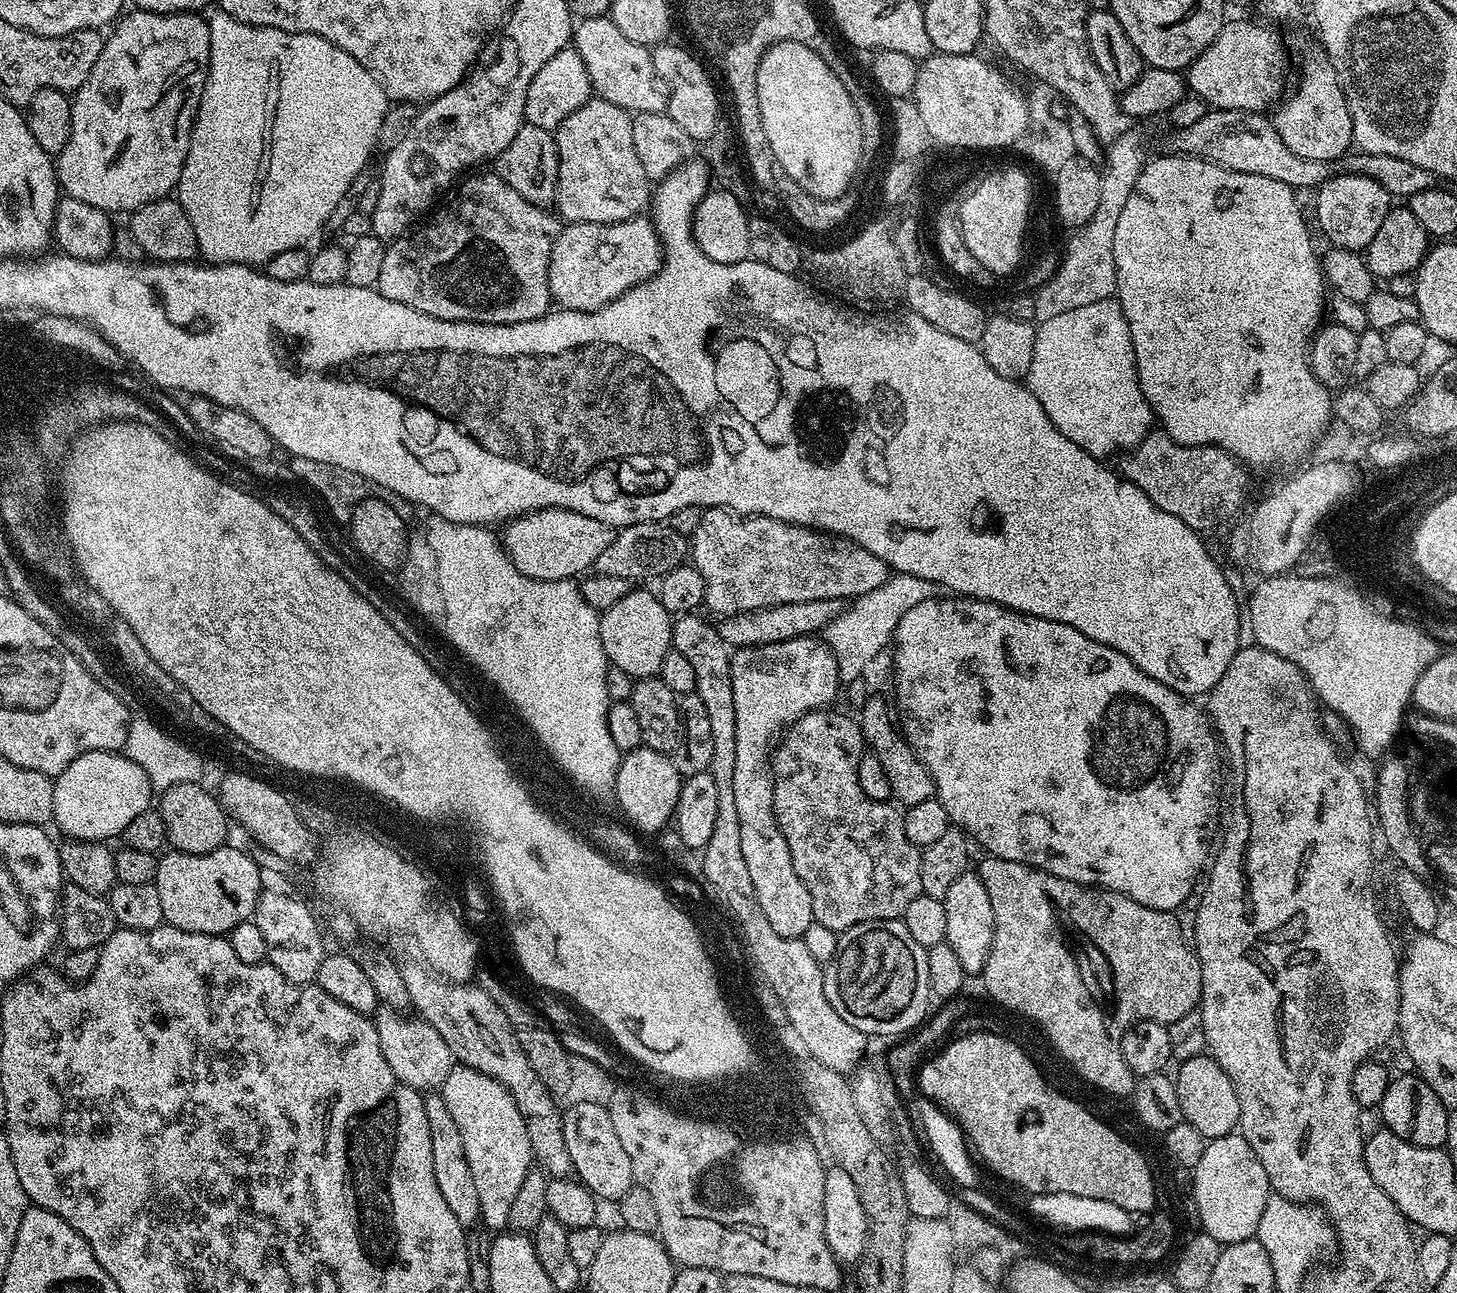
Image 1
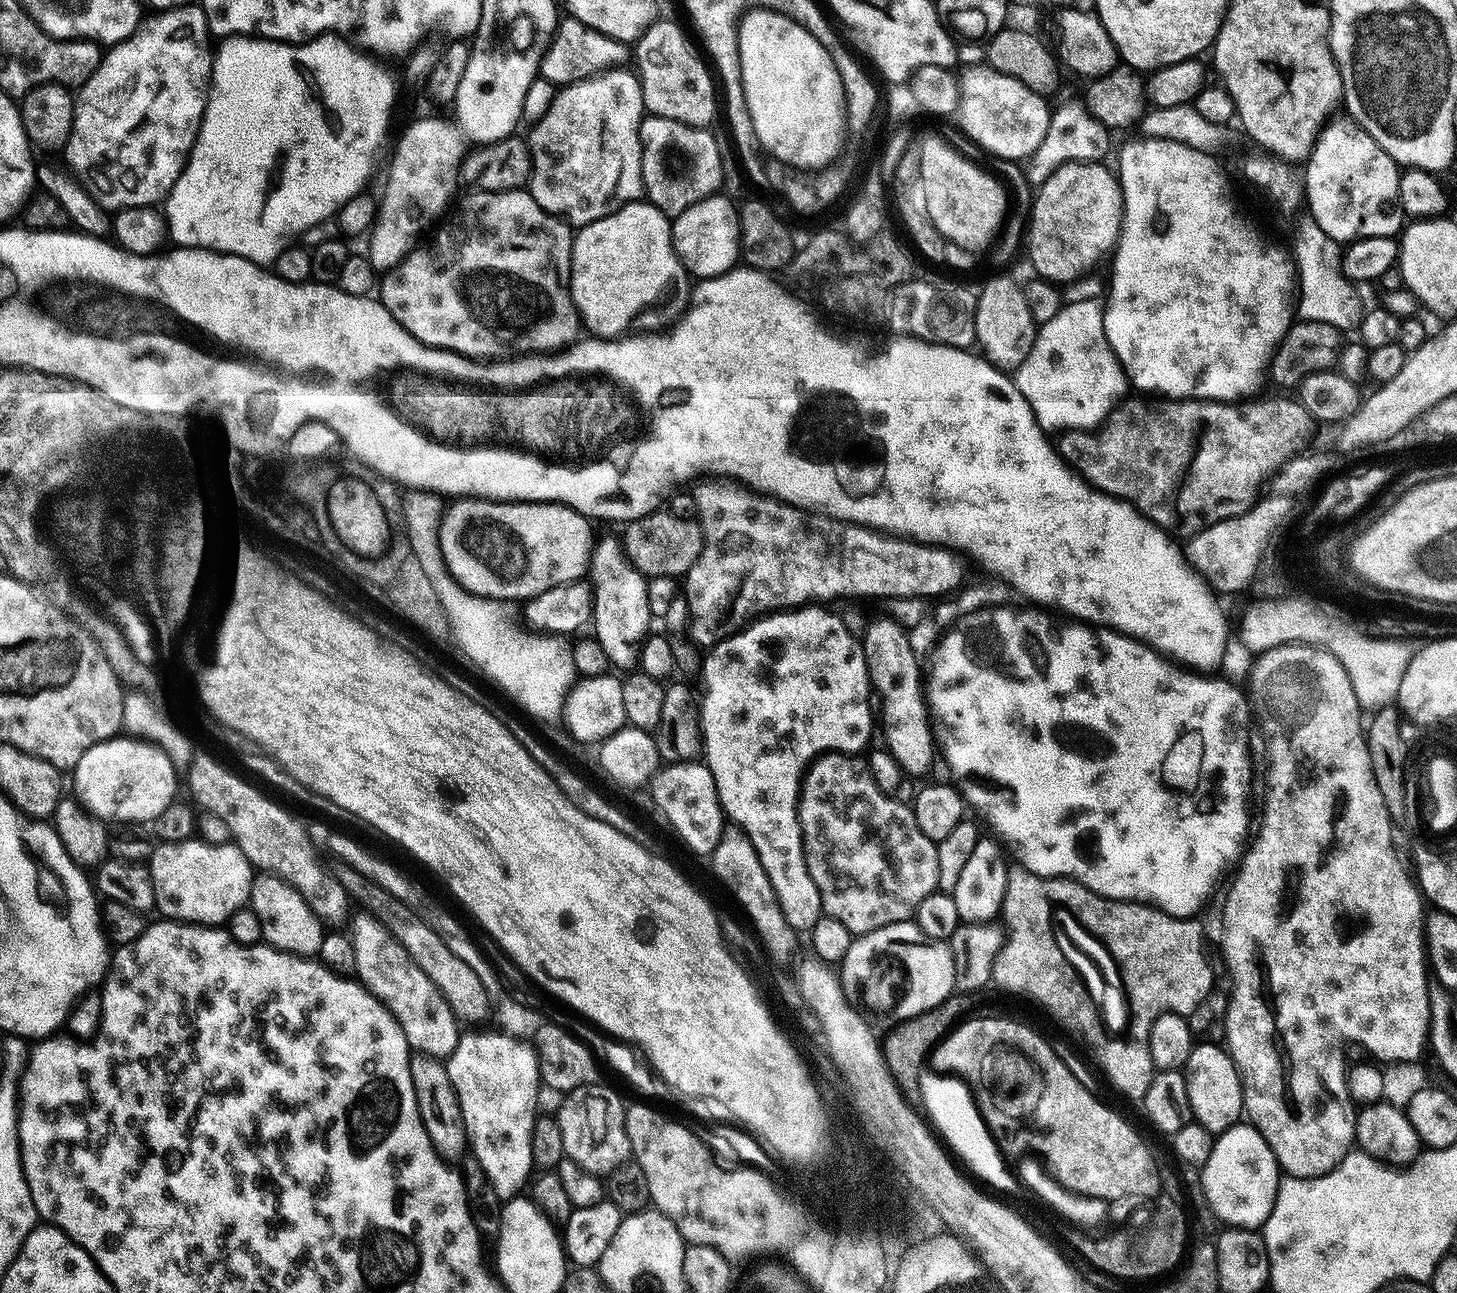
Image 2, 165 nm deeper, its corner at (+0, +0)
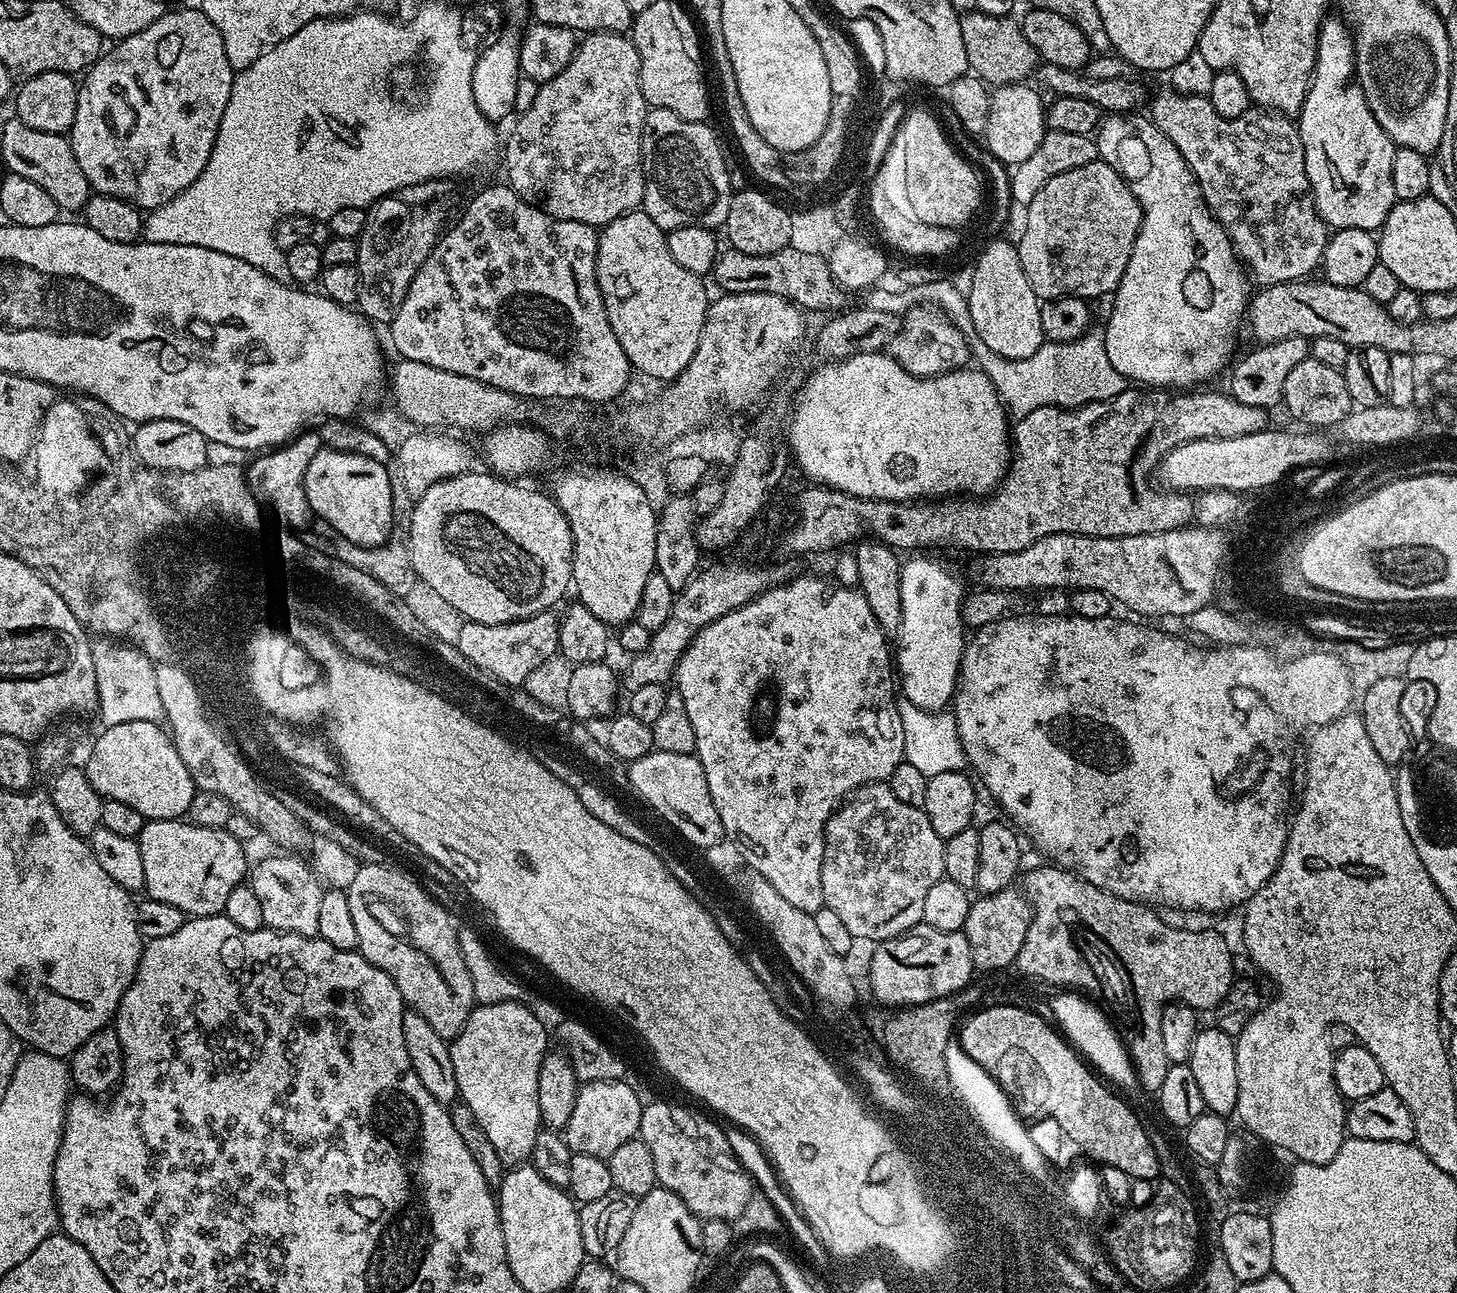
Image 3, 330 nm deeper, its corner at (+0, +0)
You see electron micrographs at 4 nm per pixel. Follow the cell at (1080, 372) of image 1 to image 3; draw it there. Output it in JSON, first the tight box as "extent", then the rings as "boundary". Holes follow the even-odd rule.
{"extent":[982,330,1126,418],"boundary":[[[1089,330],[1076,340],[1061,344],[1045,342],[1030,358],[1011,360],[990,351],[983,355],[982,371],[1000,395],[1005,409],[1016,418],[1042,406],[1080,408],[1083,404],[1097,404],[1100,400],[1112,400],[1126,390],[1124,376],[1110,366],[1104,333],[1100,330]]]}

